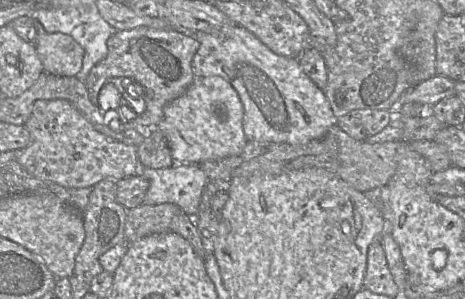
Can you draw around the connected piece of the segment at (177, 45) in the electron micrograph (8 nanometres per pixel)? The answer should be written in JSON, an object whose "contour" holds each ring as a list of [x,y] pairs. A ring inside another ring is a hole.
{"contour":[[[138,27],[117,31],[107,40],[107,56],[91,69],[85,81],[92,104],[100,109],[98,94],[111,79],[130,78],[142,87],[144,101],[144,111],[131,123],[136,124],[137,131],[139,128],[155,129],[163,119],[164,108],[195,81],[192,60],[199,46],[195,34],[175,28]]]}

